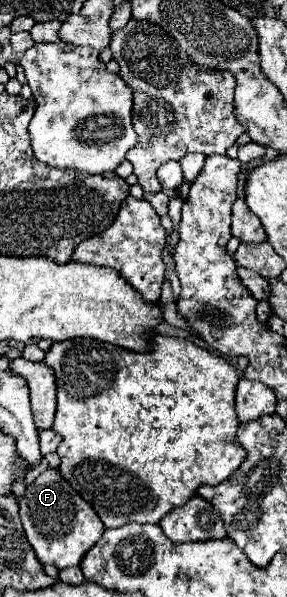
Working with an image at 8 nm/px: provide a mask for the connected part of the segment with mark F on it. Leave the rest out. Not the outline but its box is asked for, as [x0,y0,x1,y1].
[19,468,105,570]

